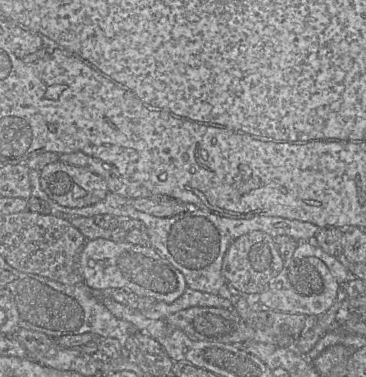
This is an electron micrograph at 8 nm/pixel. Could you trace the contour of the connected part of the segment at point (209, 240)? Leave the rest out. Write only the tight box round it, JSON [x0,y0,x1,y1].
[30,169,320,319]

